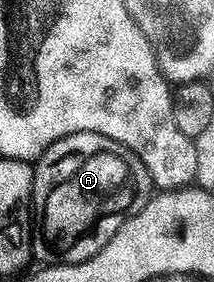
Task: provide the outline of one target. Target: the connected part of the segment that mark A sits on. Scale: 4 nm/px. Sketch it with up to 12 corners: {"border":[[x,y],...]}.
{"border":[[95,132],[33,166],[32,253],[134,205],[130,150]]}

